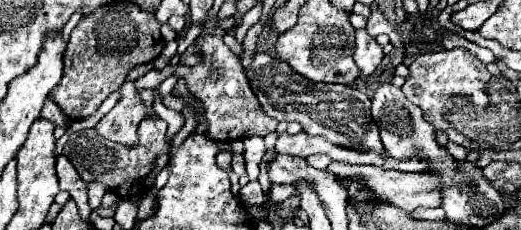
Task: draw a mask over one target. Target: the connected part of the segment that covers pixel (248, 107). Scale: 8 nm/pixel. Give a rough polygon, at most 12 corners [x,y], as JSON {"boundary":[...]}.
{"boundary":[[232,17],[204,23],[204,63],[182,75],[204,103],[208,137],[276,131],[240,57],[220,39]]}

